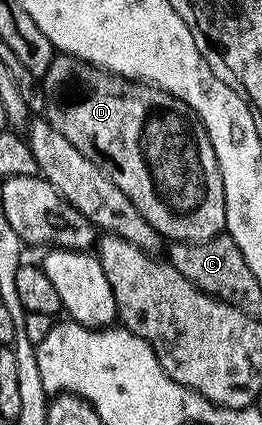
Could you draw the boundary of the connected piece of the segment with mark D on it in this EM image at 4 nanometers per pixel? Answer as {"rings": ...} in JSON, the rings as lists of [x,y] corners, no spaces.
{"rings":[[[67,54],[53,55],[50,70],[42,78],[44,96],[48,99],[48,123],[74,145],[90,162],[94,162],[138,206],[138,214],[158,230],[165,241],[184,240],[188,244],[209,240],[225,231],[226,202],[222,174],[214,154],[214,146],[189,104],[174,94],[139,80],[126,80],[96,68],[84,60]]]}

